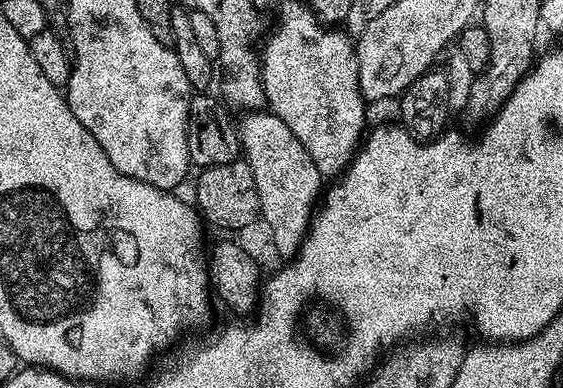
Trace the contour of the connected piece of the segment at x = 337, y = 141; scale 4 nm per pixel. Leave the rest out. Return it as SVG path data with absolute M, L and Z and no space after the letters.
M323 30L319 31L319 43L315 43L315 47L287 47L287 43L279 47L279 39L275 39L275 43L264 42L261 47L259 75L263 79L266 106L277 117L281 117L285 125L289 125L293 137L305 145L305 153L313 157L313 165L317 165L324 177L335 177L342 172L359 150L365 135L363 122L367 119L368 108L359 91L359 66L355 48L352 36L342 30L336 35L323 35Z

